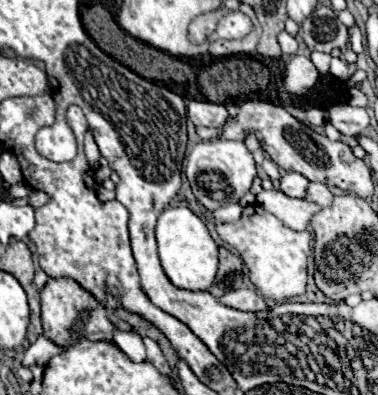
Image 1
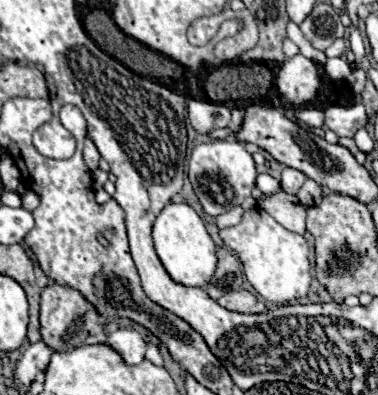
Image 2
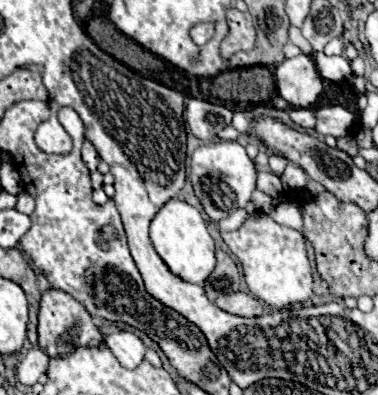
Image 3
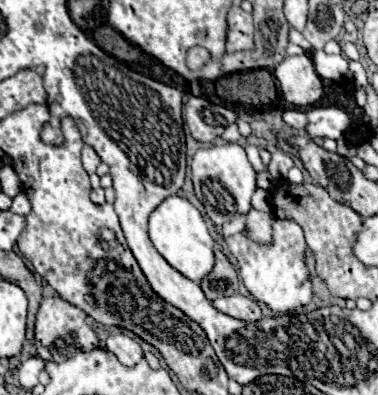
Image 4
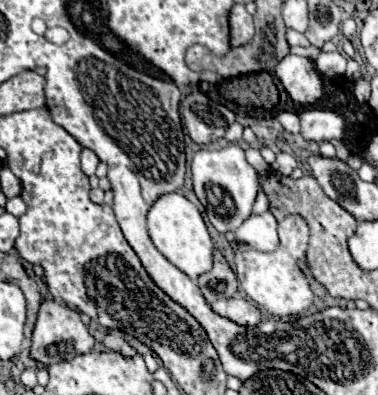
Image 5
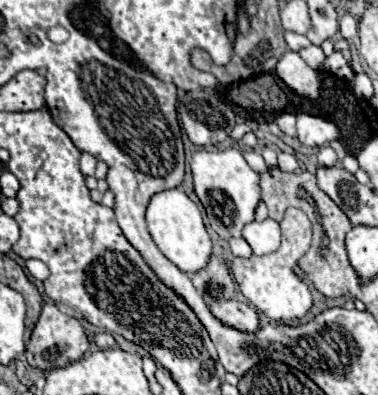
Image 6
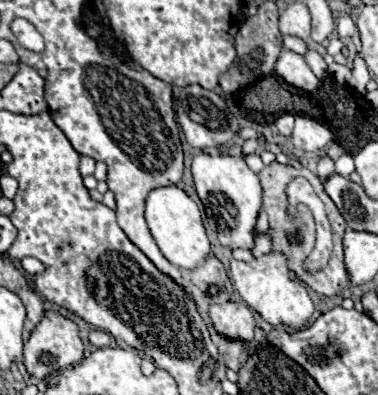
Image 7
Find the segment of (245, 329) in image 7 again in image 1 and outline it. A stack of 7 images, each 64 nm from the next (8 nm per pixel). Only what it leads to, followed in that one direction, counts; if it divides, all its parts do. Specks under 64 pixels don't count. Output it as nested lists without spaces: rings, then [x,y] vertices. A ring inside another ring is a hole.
[[[240,288],[240,290],[232,290],[232,292],[226,292],[222,298],[220,298],[222,304],[230,306],[230,308],[236,308],[236,310],[244,310],[244,312],[260,312],[260,310],[266,310],[266,302],[262,300],[260,294],[256,294],[254,290],[250,288]]]

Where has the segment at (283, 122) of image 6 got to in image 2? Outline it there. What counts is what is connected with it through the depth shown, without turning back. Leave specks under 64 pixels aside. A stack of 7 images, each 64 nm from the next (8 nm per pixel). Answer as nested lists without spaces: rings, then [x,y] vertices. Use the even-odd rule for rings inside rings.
[[[296,108],[294,116],[298,122],[304,122],[310,128],[318,128],[324,122],[324,112],[316,108]]]

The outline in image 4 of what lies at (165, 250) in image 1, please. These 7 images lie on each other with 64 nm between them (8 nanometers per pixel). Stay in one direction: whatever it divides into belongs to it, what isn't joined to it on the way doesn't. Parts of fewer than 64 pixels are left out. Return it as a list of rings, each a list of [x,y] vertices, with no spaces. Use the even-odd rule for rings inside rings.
[[[168,196],[150,214],[148,222],[150,240],[154,248],[164,256],[164,260],[174,266],[186,278],[200,282],[214,266],[214,240],[202,220],[202,214],[182,196]]]

